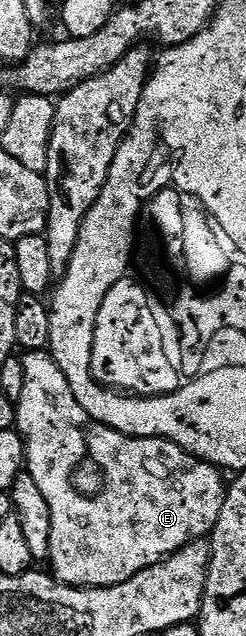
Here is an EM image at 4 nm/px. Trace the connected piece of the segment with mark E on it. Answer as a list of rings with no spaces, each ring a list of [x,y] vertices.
[[[27,351],[21,357],[24,370],[24,390],[20,390],[20,398],[16,402],[16,431],[26,446],[24,457],[25,471],[36,478],[36,486],[44,493],[48,502],[48,510],[52,510],[52,538],[50,539],[49,571],[61,584],[70,584],[73,588],[111,588],[132,579],[136,574],[156,566],[173,552],[179,552],[185,544],[209,537],[220,518],[220,510],[224,506],[227,485],[222,484],[223,473],[207,460],[201,460],[191,452],[186,452],[179,444],[170,440],[161,440],[158,436],[125,436],[122,432],[112,430],[106,424],[99,424],[90,419],[90,415],[82,409],[80,402],[72,394],[72,386],[64,379],[64,370],[54,361],[49,351]]]

